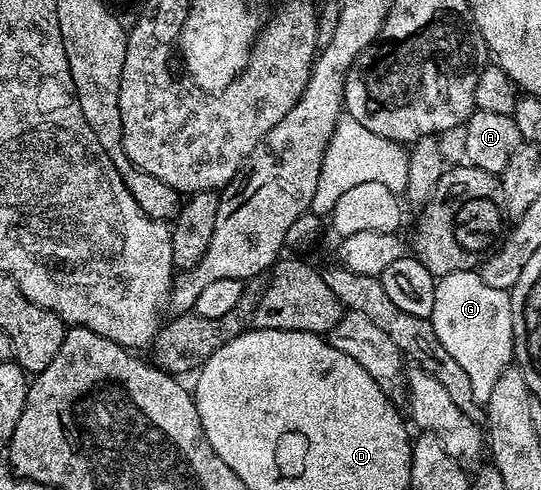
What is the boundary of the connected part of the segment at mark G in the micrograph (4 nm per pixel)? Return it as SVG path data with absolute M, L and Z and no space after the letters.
M457 270L437 280L435 304L429 317L437 339L472 381L475 402L484 405L514 352L510 294L485 285L479 272Z

